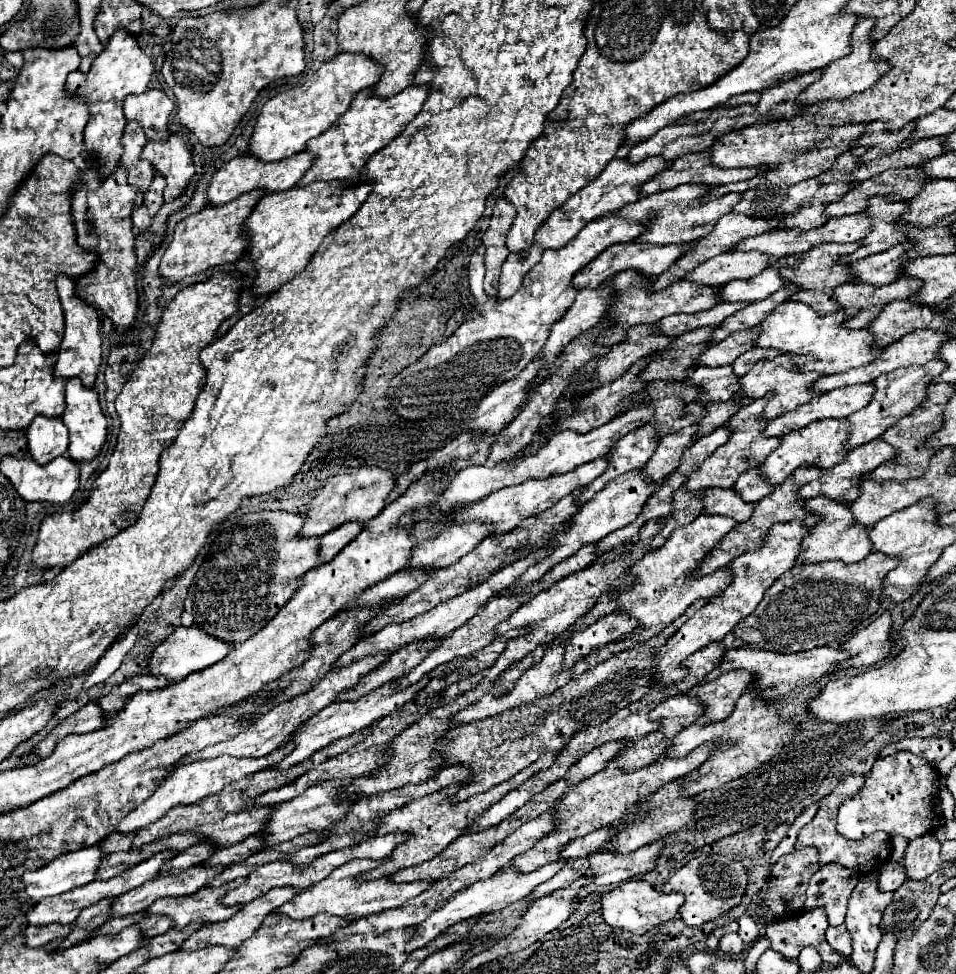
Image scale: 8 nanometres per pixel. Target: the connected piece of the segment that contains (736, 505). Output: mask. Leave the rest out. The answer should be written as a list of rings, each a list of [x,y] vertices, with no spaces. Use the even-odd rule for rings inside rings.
[[[707,488],[705,496],[705,514],[721,514],[721,516],[731,516],[737,522],[749,520],[749,514],[753,514],[753,506],[745,502],[733,488],[723,490],[723,488]]]

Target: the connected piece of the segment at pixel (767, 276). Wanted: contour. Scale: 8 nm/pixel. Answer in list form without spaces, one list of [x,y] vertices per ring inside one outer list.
[[[771,266],[755,278],[731,280],[729,284],[725,284],[721,292],[721,300],[723,302],[739,302],[739,300],[757,302],[777,292],[781,286],[785,286],[785,282],[781,282],[781,274],[777,274],[777,266]]]

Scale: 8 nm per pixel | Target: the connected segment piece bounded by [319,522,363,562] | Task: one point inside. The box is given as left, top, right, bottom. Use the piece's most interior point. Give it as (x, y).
(336, 540)

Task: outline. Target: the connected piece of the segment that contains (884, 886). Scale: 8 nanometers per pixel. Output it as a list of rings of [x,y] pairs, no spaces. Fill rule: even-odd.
[[[901,866],[885,868],[879,878],[879,888],[881,888],[881,892],[895,892],[905,880],[907,880],[907,874]]]

